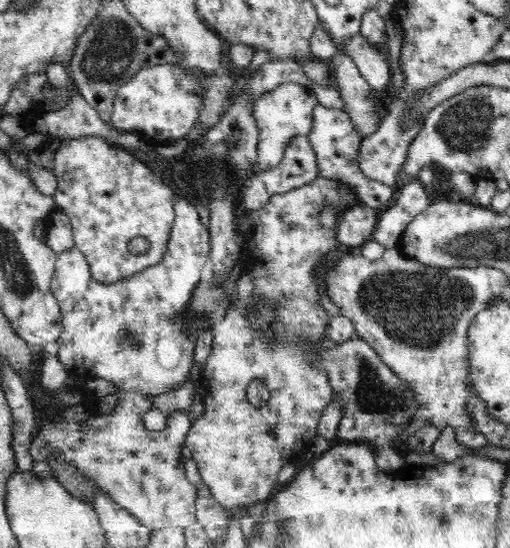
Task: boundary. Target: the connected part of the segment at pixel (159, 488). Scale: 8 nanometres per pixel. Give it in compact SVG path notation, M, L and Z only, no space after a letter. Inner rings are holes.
M186 199L176 200L174 207L175 222L172 226L170 237L168 239L168 250L162 258L162 262L154 266L148 266L146 270L126 278L126 280L120 280L118 282L113 282L112 284L102 283L96 281L92 278L92 273L90 273L90 265L84 256L84 253L74 246L70 250L65 250L64 252L57 253L57 259L55 262L54 274L51 280L51 290L58 302L61 312L61 333L57 343L59 344L59 351L57 352L58 360L70 371L76 370L80 367L83 369L86 374L90 374L93 378L104 378L108 382L112 382L115 386L115 395L117 396L118 402L116 408L108 414L93 414L89 413L84 420L81 422L78 430L74 428L74 422L72 426L69 423L66 423L65 420L62 422L50 422L42 426L42 430L36 435L34 435L34 440L30 446L30 454L36 462L46 461L47 458L52 453L58 453L62 457L66 458L66 461L72 463L72 465L78 468L79 472L84 474L86 478L92 480L93 485L98 485L98 489L102 489L104 493L108 493L112 497L112 501L122 505L127 511L130 511L130 514L134 515L144 526L150 527L151 529L166 528L168 526L172 527L182 527L186 529L187 526L197 522L197 508L196 508L196 499L197 499L197 488L196 485L192 485L192 482L188 481L186 477L185 464L180 461L180 456L182 456L182 450L185 447L185 441L188 435L188 432L191 430L193 416L189 413L186 413L182 410L171 411L166 414L167 422L164 430L160 432L150 432L147 428L144 427L144 414L148 410L152 409L152 396L158 396L158 394L164 394L164 392L172 392L172 390L177 390L180 388L180 384L186 381L186 378L190 376L190 368L192 368L192 362L194 362L194 348L195 342L190 339L190 333L186 331L184 327L184 317L180 315L182 312L187 312L188 306L192 301L192 294L196 289L196 284L200 282L200 272L206 264L206 258L208 258L208 253L211 252L211 241L210 241L210 232L207 230L200 221L200 216L196 211L195 204Z

